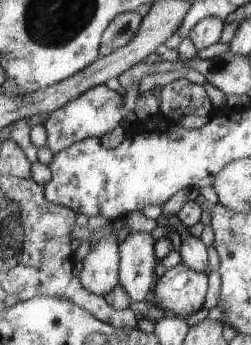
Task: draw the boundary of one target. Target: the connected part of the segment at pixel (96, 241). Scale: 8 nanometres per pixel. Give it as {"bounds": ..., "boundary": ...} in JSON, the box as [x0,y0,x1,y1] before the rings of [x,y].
{"bounds":[73,223,120,296],"boundary":[[[78,223],[73,227],[73,238],[89,241],[90,252],[83,259],[78,276],[92,294],[106,296],[120,284],[120,245],[110,224],[102,230],[90,230]]]}

